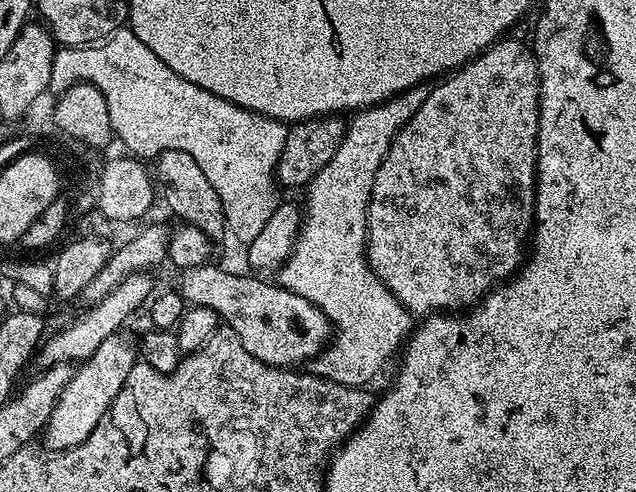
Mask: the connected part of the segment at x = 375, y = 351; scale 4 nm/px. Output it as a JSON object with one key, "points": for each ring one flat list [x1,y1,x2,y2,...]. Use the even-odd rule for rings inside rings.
{"points":[[431,84,415,85,377,105,359,110,353,116,356,118,347,122,342,143,338,151,334,151,334,159,330,159,330,163,326,163,326,167,322,167,322,171,318,171,318,175,314,175,314,179,306,186,308,198,302,201,300,233,296,236,292,254,278,270,278,284,318,306,334,330,323,351,310,362,310,372,315,377,330,379,334,383,355,389,367,386,367,381,392,356,393,360,412,336,413,314,408,312,405,305,388,290,386,283,382,283,382,279,378,279,376,272,368,266,368,204,374,187,374,175,378,167,382,167,382,159,386,159,392,140,400,133,400,128,415,115,418,107,426,103,432,91]]}

